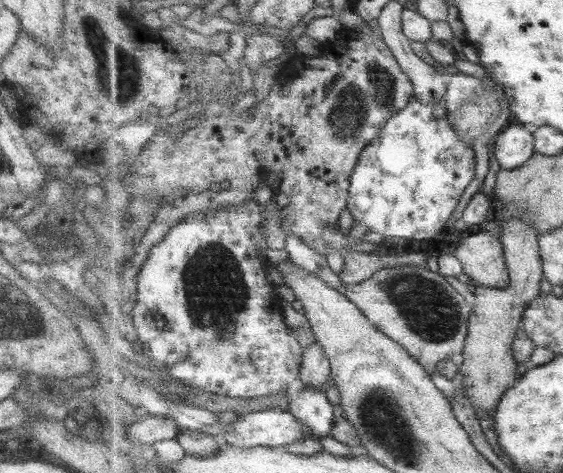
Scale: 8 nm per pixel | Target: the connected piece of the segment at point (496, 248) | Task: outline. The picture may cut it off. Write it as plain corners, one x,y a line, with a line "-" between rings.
489,152
489,160
491,160
489,167
492,169
490,169
490,174
487,173
487,178
485,178
483,185
494,184
494,187
489,194
491,208
485,214
484,222
481,222
483,230
476,234
466,233
462,235
453,255
463,264
463,273
479,286
491,289
505,289
511,284
510,272
504,255
504,244
502,243
502,220
504,219
505,209
507,209
505,207
508,206
503,200
499,200
499,196
497,196
497,176
499,176
501,170
505,169
497,162
494,153

